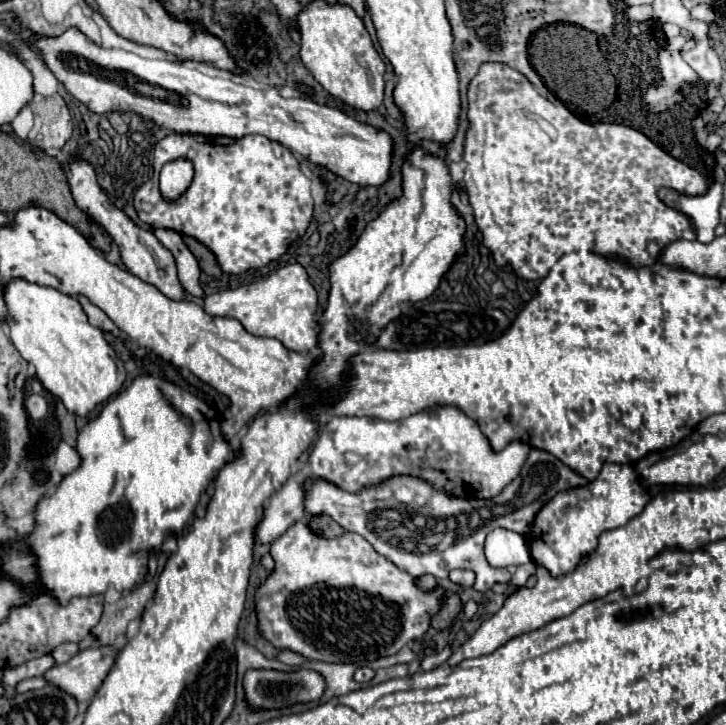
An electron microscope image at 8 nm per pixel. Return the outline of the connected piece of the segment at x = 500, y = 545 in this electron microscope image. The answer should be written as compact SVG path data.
M508 529L488 533L484 551L492 567L516 567L520 563L530 563L526 539L520 533Z

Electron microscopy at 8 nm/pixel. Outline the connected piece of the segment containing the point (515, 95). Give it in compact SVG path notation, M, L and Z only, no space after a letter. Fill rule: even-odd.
M482 63L478 73L474 75L474 79L468 85L468 129L466 129L466 139L464 139L464 161L466 161L466 169L464 169L464 187L468 193L468 201L474 209L474 221L478 225L478 229L482 231L484 237L484 245L492 251L492 257L496 261L496 265L512 265L512 269L516 271L518 277L522 279L544 279L552 265L564 255L564 253L572 253L572 251L588 251L588 253L598 253L602 257L608 259L620 259L622 263L630 265L630 267L648 267L652 265L652 261L658 261L660 251L676 241L676 239L696 239L694 231L692 231L692 223L690 219L676 211L666 207L660 199L658 199L658 189L662 187L672 187L682 195L704 195L708 185L706 179L692 167L684 165L682 161L670 157L668 153L664 153L658 145L654 145L644 133L626 127L626 125L618 125L618 123L584 123L578 117L574 117L567 109L564 103L557 99L556 101L548 101L546 97L538 95L534 91L534 87L530 85L530 81L514 71L512 67L504 65L504 63Z

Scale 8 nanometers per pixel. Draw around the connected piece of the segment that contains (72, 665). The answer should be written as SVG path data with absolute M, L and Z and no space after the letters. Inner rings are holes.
M110 645L84 649L68 663L52 667L44 677L56 687L62 687L62 691L74 695L78 701L90 701L114 667L114 659L116 649Z

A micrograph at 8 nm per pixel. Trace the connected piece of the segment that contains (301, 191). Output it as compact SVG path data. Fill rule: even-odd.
M170 133L164 139L160 139L154 147L154 177L136 191L134 207L138 217L150 227L174 229L178 233L202 241L216 255L222 271L236 275L248 269L264 267L270 261L278 259L280 255L284 255L286 249L296 239L300 239L306 227L310 225L314 201L310 195L310 179L302 173L300 163L294 159L290 149L276 141L266 139L264 135L246 135L242 139L230 139L230 137ZM178 155L186 155L194 163L196 175L186 195L182 195L178 203L168 203L160 195L160 167L166 161L176 159Z

